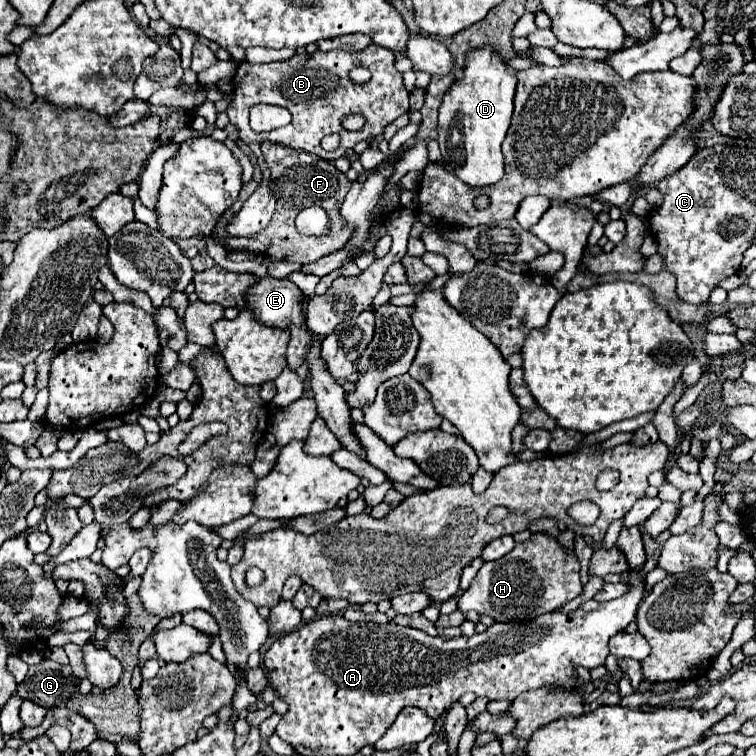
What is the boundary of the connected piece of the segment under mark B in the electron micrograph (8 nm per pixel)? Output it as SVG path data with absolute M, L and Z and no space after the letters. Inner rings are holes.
M370 44L366 50L356 52L356 54L350 54L344 50L336 50L336 52L318 50L314 54L296 54L294 58L286 62L272 62L272 64L242 62L238 64L238 72L234 76L234 100L226 112L230 116L230 124L234 124L240 130L240 140L244 140L256 154L258 165L262 170L262 184L244 202L242 210L234 216L232 224L228 226L228 232L232 236L250 236L262 230L270 222L274 208L276 208L276 197L273 196L269 186L271 172L261 151L262 142L270 140L280 146L304 150L318 158L334 162L336 158L344 156L346 150L354 148L360 140L382 134L390 122L394 122L398 116L408 112L408 90L404 88L402 74L396 70L394 62L396 62L394 52L384 50L382 46ZM358 64L366 66L372 72L372 80L366 82L364 86L356 86L348 78L348 72ZM254 104L284 106L290 110L292 122L284 128L278 128L276 132L256 134L248 126L248 112ZM346 114L362 114L366 118L364 128L358 132L346 132L340 126L340 120ZM328 134L340 136L340 146L336 152L324 152L320 148L320 140Z

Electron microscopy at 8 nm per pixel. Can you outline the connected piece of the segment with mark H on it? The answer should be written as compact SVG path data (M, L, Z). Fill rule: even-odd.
M536 532L528 540L516 544L508 556L484 562L470 588L460 596L458 608L462 612L476 610L496 622L520 622L558 610L580 592L580 562L574 552L566 550L554 536Z

